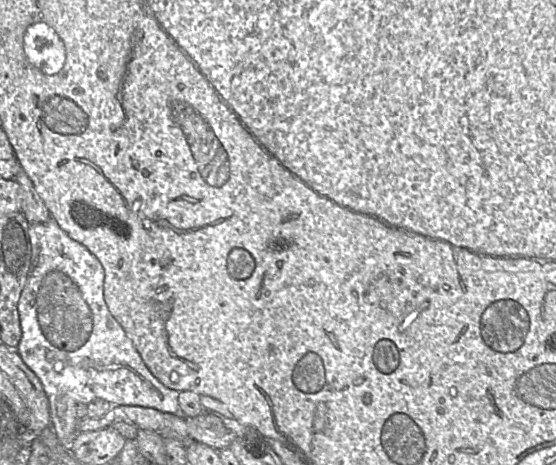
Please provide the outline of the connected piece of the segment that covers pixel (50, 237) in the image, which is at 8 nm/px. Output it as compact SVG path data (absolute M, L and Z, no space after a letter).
M53 218L43 223L29 223L28 234L31 243L31 261L27 281L18 301L17 308L22 336L16 351L24 364L38 377L42 384L43 390L49 401L50 427L55 432L60 444L64 448L69 449L72 440L78 433L77 424L79 420L75 416L75 405L78 402L89 404L94 399L99 398L117 406L141 406L153 408L160 412L181 415L181 410L178 403L178 395L180 392L164 386L155 376L153 376L142 360L140 354L134 347L132 341L126 335L122 326L110 313L104 300L104 269L99 260L85 246L70 238L69 235L60 228Z

